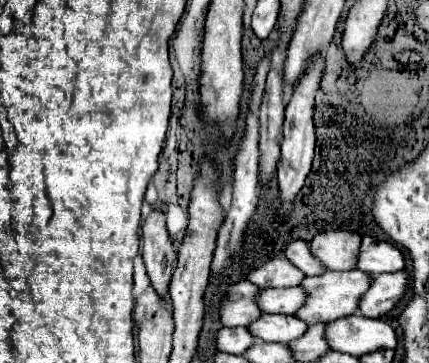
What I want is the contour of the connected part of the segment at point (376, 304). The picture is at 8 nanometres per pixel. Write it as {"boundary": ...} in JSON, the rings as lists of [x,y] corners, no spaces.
{"boundary":[[[405,271],[375,275],[371,279],[369,289],[359,299],[361,315],[371,317],[371,319],[383,317],[405,295],[405,289],[407,289],[407,273]]]}

